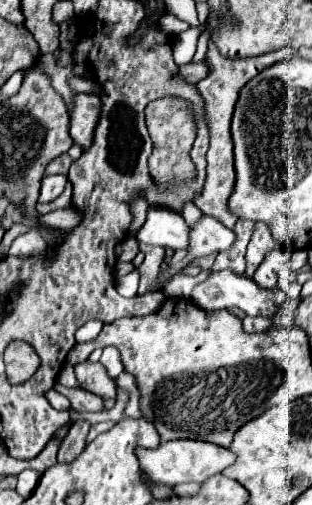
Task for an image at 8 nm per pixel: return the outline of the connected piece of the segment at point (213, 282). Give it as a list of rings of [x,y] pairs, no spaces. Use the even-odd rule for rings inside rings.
[[[230,269],[224,271],[210,271],[210,275],[198,283],[192,291],[192,299],[196,305],[200,305],[202,309],[208,311],[216,311],[216,309],[228,309],[228,307],[238,307],[242,309],[246,315],[262,315],[262,317],[272,317],[278,311],[278,303],[276,303],[276,293],[262,289],[254,283],[254,279],[248,279],[244,275],[238,275]]]

